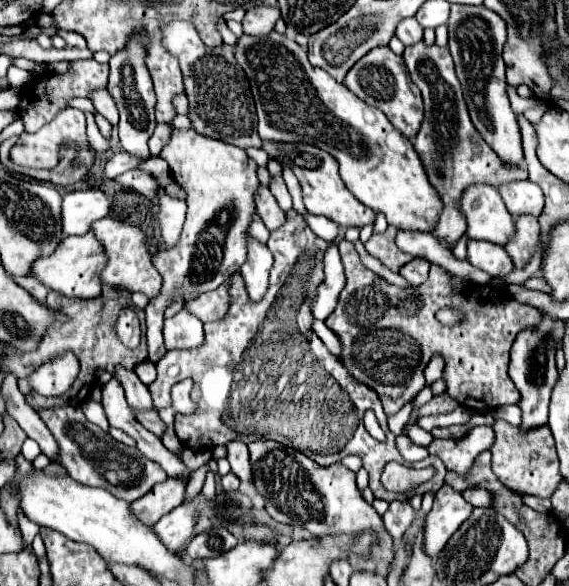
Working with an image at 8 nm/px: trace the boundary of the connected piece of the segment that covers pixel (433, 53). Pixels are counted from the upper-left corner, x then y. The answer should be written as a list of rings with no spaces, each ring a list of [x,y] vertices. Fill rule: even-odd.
[[[423,40],[419,44],[411,44],[403,52],[409,76],[413,84],[419,86],[425,102],[425,120],[421,124],[421,130],[415,140],[415,150],[419,152],[423,166],[427,170],[427,176],[435,190],[443,198],[443,212],[439,218],[439,224],[433,232],[433,236],[445,240],[447,244],[455,244],[467,228],[467,222],[463,220],[463,214],[459,212],[459,200],[471,184],[483,182],[491,186],[507,184],[511,180],[525,180],[527,172],[523,168],[515,166],[503,166],[501,158],[485,144],[481,134],[475,130],[475,126],[469,120],[469,112],[461,94],[459,80],[455,76],[453,58],[449,54],[449,48],[441,48],[437,44],[427,46]]]

